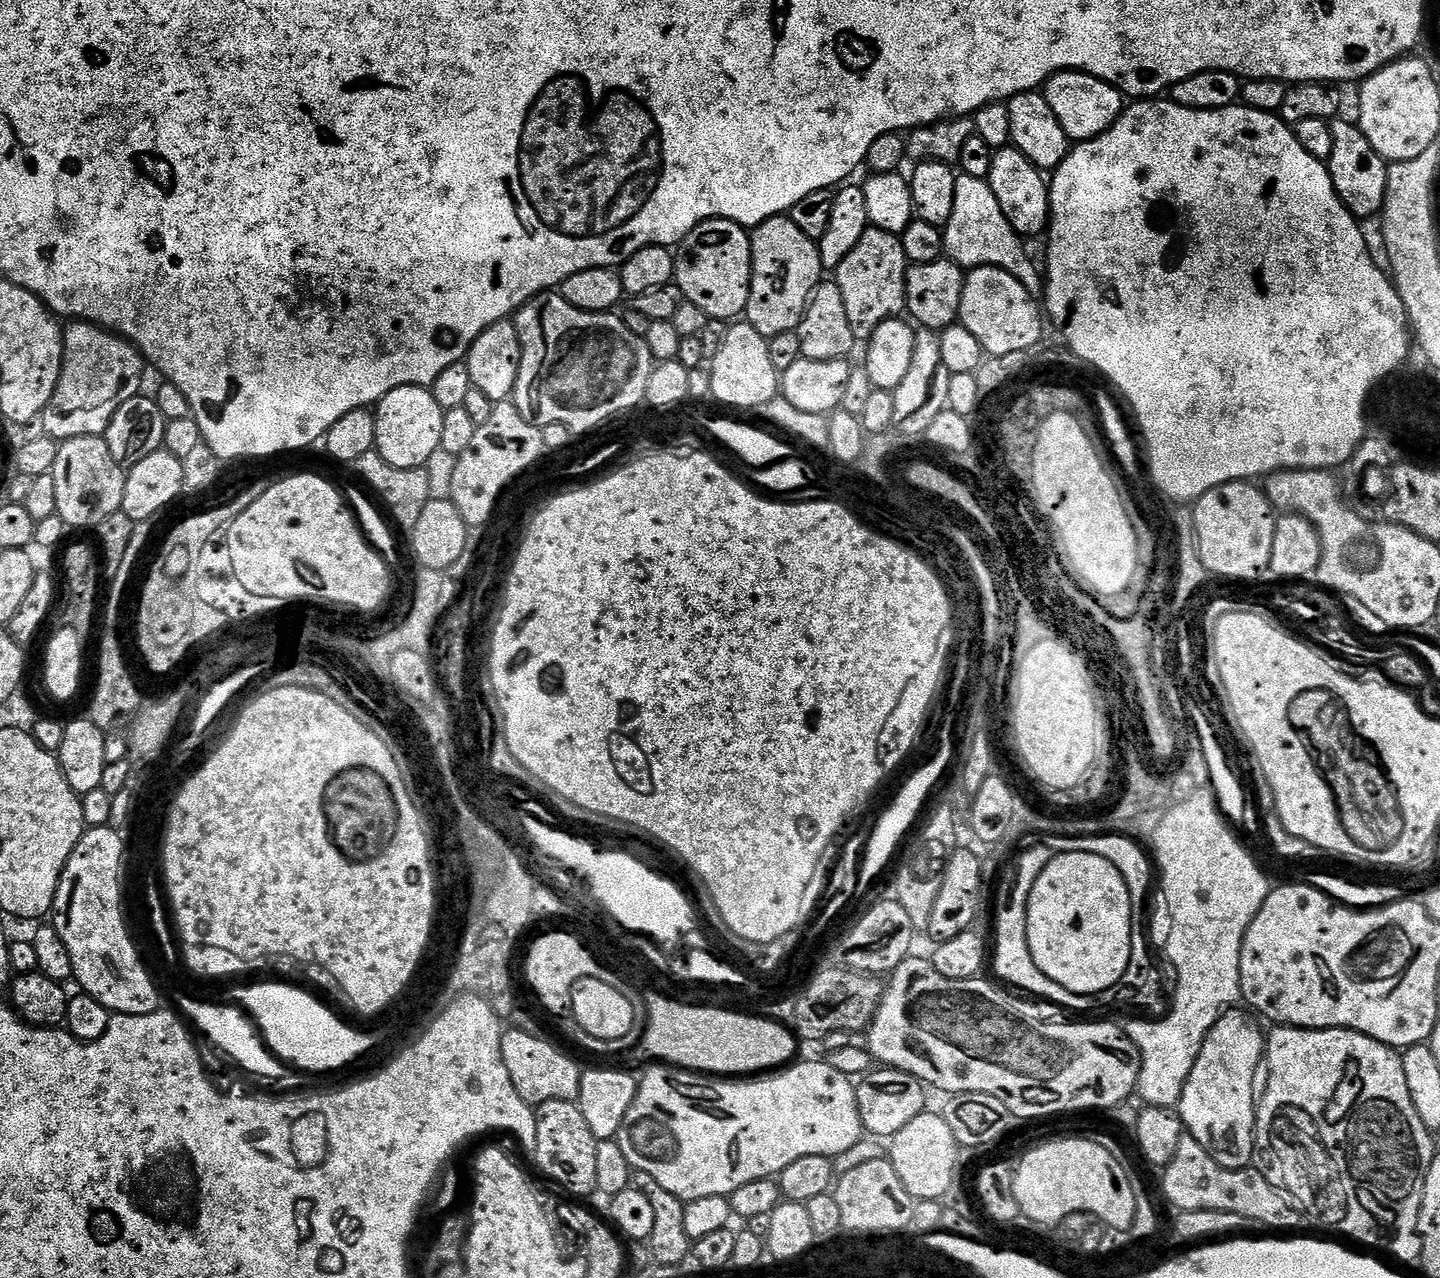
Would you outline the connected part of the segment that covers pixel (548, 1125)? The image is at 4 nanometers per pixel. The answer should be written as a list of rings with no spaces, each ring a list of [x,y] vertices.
[[[551,1100],[550,1102],[542,1102],[541,1104],[535,1105],[534,1108],[536,1114],[536,1146],[534,1149],[534,1155],[536,1155],[536,1164],[557,1184],[560,1188],[565,1188],[569,1192],[569,1197],[580,1198],[576,1196],[588,1196],[593,1195],[596,1192],[596,1179],[595,1179],[595,1149],[596,1149],[596,1139],[594,1134],[590,1134],[590,1126],[586,1126],[586,1118],[582,1118],[582,1110],[580,1105],[574,1100]]]

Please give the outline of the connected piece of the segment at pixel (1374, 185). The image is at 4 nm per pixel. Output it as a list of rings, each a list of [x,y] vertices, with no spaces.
[[[1345,118],[1331,121],[1334,134],[1334,150],[1328,159],[1328,173],[1334,182],[1334,190],[1340,195],[1340,201],[1347,206],[1349,212],[1357,218],[1372,216],[1384,206],[1384,195],[1388,185],[1389,162],[1367,141],[1358,123]]]

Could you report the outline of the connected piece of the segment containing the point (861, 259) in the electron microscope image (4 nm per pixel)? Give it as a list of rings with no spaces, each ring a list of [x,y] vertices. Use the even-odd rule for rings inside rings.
[[[869,226],[858,238],[858,246],[846,254],[846,258],[834,270],[834,279],[838,290],[842,290],[842,298],[846,302],[846,314],[850,317],[850,330],[854,330],[857,341],[867,341],[882,322],[897,319],[906,308],[906,274],[910,265],[902,250],[899,236],[886,230],[878,230]]]

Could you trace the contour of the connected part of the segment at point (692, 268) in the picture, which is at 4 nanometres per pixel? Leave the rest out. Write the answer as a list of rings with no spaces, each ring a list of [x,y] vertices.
[[[707,220],[702,222],[675,249],[676,274],[674,283],[682,290],[687,303],[698,306],[711,319],[732,322],[748,311],[750,286],[752,285],[752,238],[749,229],[729,220]]]

